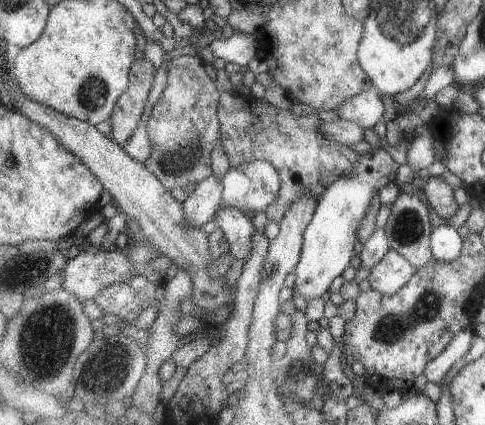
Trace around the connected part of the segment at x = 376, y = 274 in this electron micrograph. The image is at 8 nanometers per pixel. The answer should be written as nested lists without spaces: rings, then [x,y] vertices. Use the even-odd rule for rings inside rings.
[[[391,249],[383,261],[371,270],[370,287],[393,295],[404,288],[417,272],[418,269],[403,254]]]

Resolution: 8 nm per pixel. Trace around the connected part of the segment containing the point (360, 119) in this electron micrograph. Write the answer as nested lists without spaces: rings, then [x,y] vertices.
[[[376,88],[361,92],[341,109],[334,111],[337,112],[339,118],[358,123],[365,129],[373,129],[377,122],[383,120],[385,108],[387,108],[380,94]]]

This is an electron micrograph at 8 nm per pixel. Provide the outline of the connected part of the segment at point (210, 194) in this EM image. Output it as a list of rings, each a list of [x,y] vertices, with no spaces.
[[[210,175],[206,180],[197,184],[196,189],[190,195],[182,196],[183,209],[189,225],[202,228],[205,223],[215,220],[216,214],[222,206],[222,193],[222,178]]]

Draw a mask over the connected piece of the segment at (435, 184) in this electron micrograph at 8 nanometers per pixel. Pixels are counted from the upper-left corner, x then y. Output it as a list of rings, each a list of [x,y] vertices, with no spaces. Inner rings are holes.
[[[443,176],[430,177],[424,187],[429,204],[443,220],[453,218],[459,210],[453,186]]]

